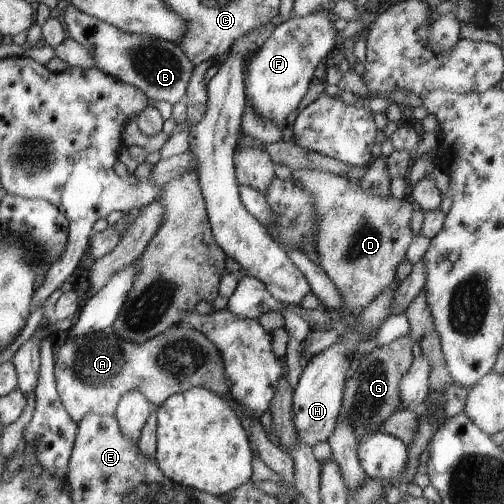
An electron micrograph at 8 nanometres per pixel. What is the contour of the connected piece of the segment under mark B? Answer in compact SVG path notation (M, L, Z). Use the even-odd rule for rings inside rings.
M68 5L64 12L59 13L66 26L67 37L92 50L96 69L142 90L151 101L165 100L172 105L182 101L188 78L193 75L192 62L179 45L155 37L123 32L115 25L88 16L74 5Z

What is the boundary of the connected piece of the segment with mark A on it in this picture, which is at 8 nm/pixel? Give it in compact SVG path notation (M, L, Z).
M183 324L168 328L167 331L143 344L124 340L112 326L108 326L99 334L68 338L63 345L60 345L56 354L55 377L58 380L58 392L64 408L77 424L84 419L84 416L92 413L115 415L120 400L127 395L128 390L134 390L134 388L140 390L153 406L158 407L173 395L188 391L193 387L211 389L220 396L228 394L231 390L223 354L220 353L218 346L198 329Z

